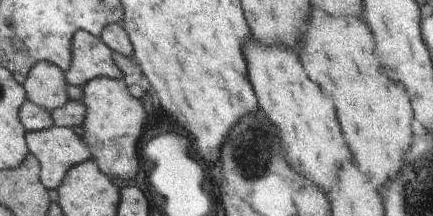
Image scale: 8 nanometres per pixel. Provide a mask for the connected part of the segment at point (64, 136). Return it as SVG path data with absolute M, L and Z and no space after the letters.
M55 126L42 131L28 131L27 137L30 152L40 158L42 164L42 181L49 189L58 189L64 184L64 180L67 178L71 168L94 158L90 146L71 127Z

